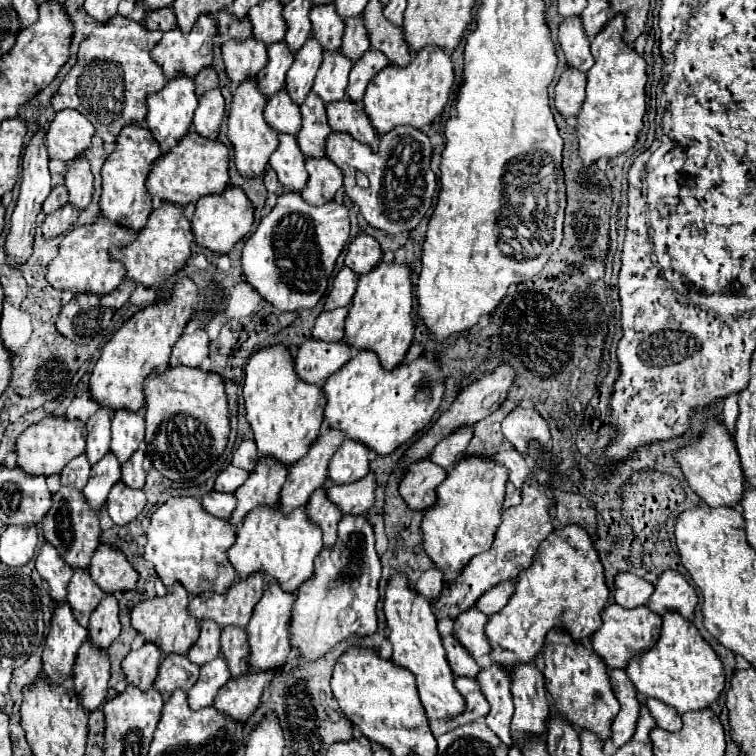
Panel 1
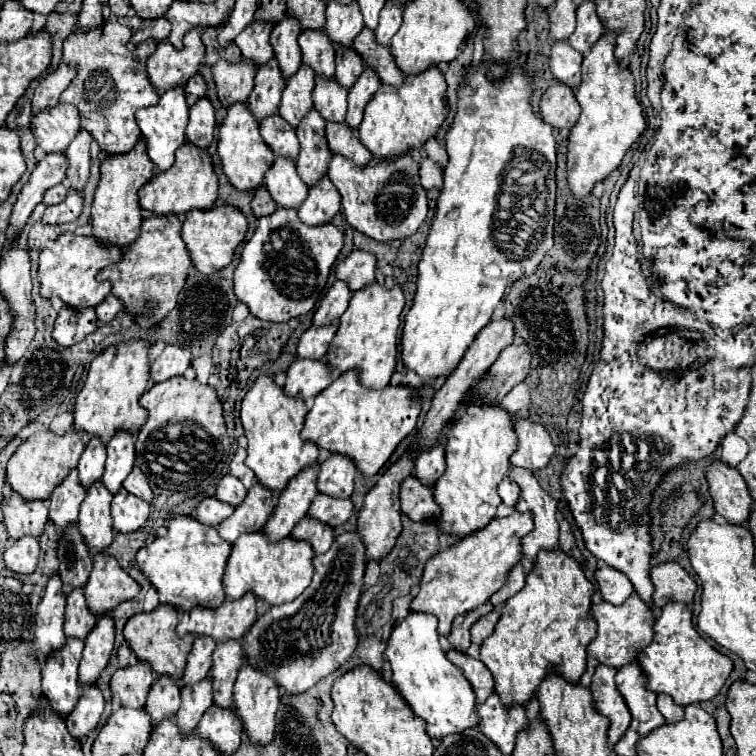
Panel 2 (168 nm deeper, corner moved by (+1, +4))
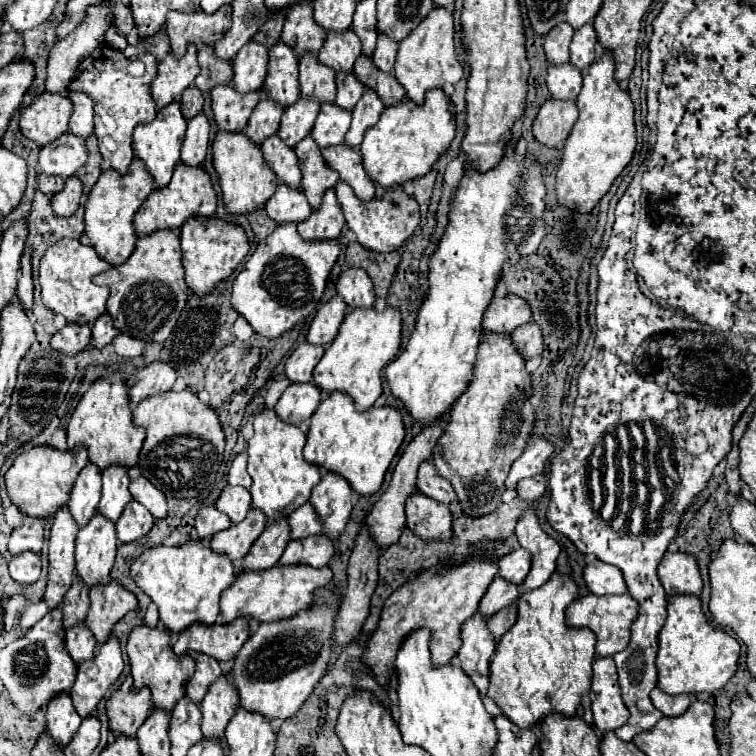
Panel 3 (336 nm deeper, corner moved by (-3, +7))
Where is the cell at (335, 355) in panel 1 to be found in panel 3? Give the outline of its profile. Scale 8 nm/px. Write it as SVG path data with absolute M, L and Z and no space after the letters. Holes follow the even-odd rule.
M290 384L282 398L276 402L274 412L282 422L302 426L318 408L322 392L312 384Z

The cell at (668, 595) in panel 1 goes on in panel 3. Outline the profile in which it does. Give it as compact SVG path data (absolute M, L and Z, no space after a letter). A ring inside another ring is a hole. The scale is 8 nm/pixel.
M666 552L658 566L658 578L666 590L666 596L676 594L700 596L702 592L698 562L692 554L686 552L674 552L674 554Z

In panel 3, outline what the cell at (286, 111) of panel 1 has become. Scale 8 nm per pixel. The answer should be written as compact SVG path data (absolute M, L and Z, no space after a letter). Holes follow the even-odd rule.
M272 136L266 142L262 142L260 148L264 154L264 162L276 174L280 184L286 184L290 188L298 188L302 174L300 174L298 158L296 158L294 150L290 146L284 146L278 136Z

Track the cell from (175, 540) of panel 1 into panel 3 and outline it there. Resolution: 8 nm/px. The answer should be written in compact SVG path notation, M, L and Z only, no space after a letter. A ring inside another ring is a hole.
M194 538L178 548L146 548L130 566L130 576L158 606L160 622L170 632L182 632L196 622L206 626L214 624L220 612L220 594L236 580L230 558L212 552L208 542Z

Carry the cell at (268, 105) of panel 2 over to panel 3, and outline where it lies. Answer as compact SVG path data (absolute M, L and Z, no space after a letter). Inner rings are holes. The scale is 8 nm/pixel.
M260 98L260 104L252 112L250 122L244 130L246 136L250 138L250 142L260 146L266 138L274 136L278 130L278 124L280 124L280 116L282 116L282 110L278 108L276 102L270 102L268 98Z

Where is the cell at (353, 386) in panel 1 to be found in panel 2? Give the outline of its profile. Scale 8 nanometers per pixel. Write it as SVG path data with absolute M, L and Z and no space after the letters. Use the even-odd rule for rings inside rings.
M350 369L342 373L338 379L334 379L332 385L328 385L322 393L318 393L312 401L312 409L306 415L306 423L302 429L302 439L314 441L318 447L328 449L332 453L344 453L354 459L356 467L370 477L378 473L378 469L390 459L396 445L408 437L408 433L416 427L418 415L422 411L422 401L418 395L414 395L414 387L408 385L386 385L384 389L366 389L358 383L358 369Z

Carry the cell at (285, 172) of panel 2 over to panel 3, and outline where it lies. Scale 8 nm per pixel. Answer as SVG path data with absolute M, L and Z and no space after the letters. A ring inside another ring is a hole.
M284 184L278 186L278 192L268 200L266 204L266 214L276 222L276 224L282 224L282 222L304 222L312 210L302 194L302 190L292 190Z

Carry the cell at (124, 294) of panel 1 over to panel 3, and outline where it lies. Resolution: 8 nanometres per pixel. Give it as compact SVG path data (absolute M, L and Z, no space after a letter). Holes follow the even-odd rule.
M102 314L94 324L92 324L92 346L94 348L104 348L106 344L110 344L116 338L116 328L112 326L112 318L110 314Z

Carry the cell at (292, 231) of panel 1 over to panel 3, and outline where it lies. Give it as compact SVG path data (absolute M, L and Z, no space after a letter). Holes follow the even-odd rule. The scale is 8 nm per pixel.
M280 224L264 242L260 242L254 254L244 264L242 272L236 276L232 286L232 308L248 320L256 334L264 338L278 338L288 332L296 322L308 318L320 304L322 292L326 288L326 278L340 254L336 242L304 242L298 236L296 224Z

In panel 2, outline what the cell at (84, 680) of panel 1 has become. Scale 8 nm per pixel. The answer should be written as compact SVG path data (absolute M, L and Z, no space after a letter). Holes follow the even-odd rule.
M98 683L82 685L82 697L78 699L78 705L74 707L74 713L66 717L70 735L84 741L86 735L98 725L102 711L104 711L104 697L102 697L102 691L98 689Z

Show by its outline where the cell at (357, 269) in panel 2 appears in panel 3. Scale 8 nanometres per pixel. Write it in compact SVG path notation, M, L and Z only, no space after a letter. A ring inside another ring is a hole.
M348 268L340 274L336 290L346 302L348 308L372 308L374 306L374 288L368 274L360 268Z

